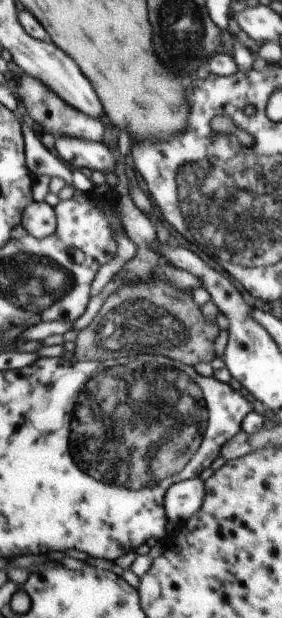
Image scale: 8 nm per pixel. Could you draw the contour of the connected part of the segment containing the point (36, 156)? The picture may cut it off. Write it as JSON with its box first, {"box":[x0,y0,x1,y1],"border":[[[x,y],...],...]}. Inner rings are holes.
{"box":[21,123,82,194],"border":[[[24,123],[21,125],[24,150],[28,169],[39,178],[48,179],[50,177],[61,177],[65,184],[74,189],[74,194],[82,194],[73,186],[73,174],[69,168],[59,160],[59,156],[54,156],[41,143],[40,134],[36,130],[31,130]]]}

